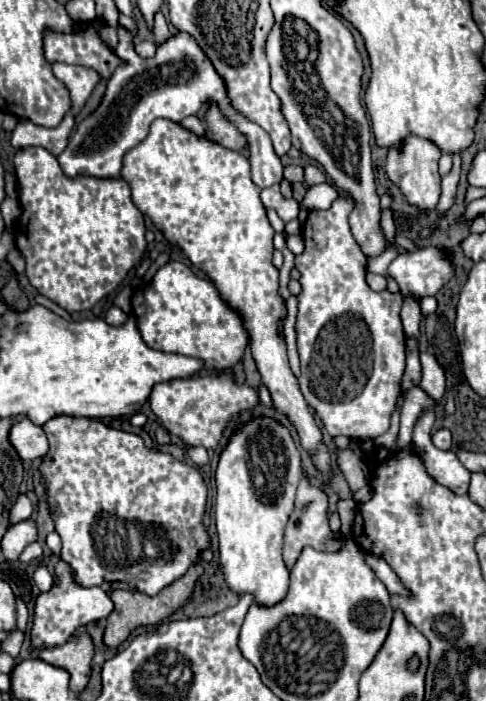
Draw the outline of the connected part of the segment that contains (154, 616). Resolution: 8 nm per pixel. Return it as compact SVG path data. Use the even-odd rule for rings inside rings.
M191 564L187 574L183 574L181 578L177 578L175 582L171 582L169 586L165 586L159 594L155 596L147 596L139 590L131 592L131 590L113 590L111 592L111 600L115 604L115 610L111 612L111 616L107 618L107 628L105 628L105 644L109 648L117 648L121 642L125 642L125 638L137 628L137 626L149 626L149 624L157 624L163 618L167 618L169 614L173 614L173 610L177 610L179 606L183 606L187 602L187 596L191 596L191 588L195 586L195 580L203 574L203 566L201 564Z

